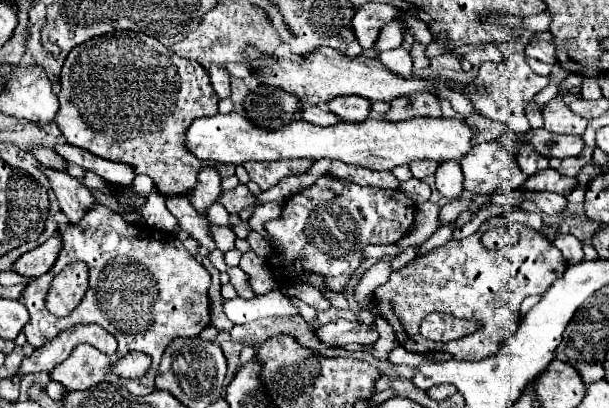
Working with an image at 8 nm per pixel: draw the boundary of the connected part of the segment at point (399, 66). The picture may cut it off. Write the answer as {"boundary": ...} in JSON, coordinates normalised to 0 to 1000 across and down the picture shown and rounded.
{"boundary":[[[663,115],[644,120],[644,125],[631,125],[621,135],[624,154],[644,174],[647,184],[660,189],[660,194],[677,194],[680,189],[680,169],[677,169],[677,140]]]}

